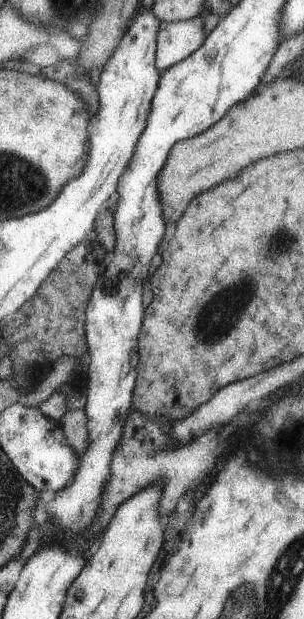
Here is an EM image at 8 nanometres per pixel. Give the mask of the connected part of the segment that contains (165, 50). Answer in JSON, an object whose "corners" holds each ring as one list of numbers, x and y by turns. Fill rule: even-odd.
{"corners":[[204,16,193,20,162,22,157,45,157,65,162,71,185,60,209,36,204,31]]}

